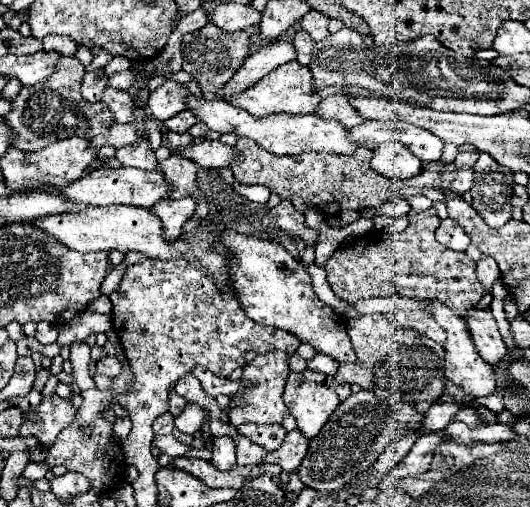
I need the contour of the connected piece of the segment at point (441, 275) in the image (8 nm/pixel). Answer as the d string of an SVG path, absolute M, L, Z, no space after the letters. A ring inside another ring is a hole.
M411 210L409 226L405 232L389 234L385 230L375 230L357 236L353 244L341 246L341 250L335 252L325 262L327 282L333 288L335 296L347 302L355 302L359 298L393 296L393 294L403 294L411 298L437 298L443 304L449 304L449 308L453 308L461 316L465 310L469 310L479 302L479 298L485 294L485 288L477 280L475 264L473 260L469 260L465 252L455 252L441 246L435 240L433 230L437 230L440 222L441 218L431 210L425 212ZM425 250L427 250L427 258L425 258Z

